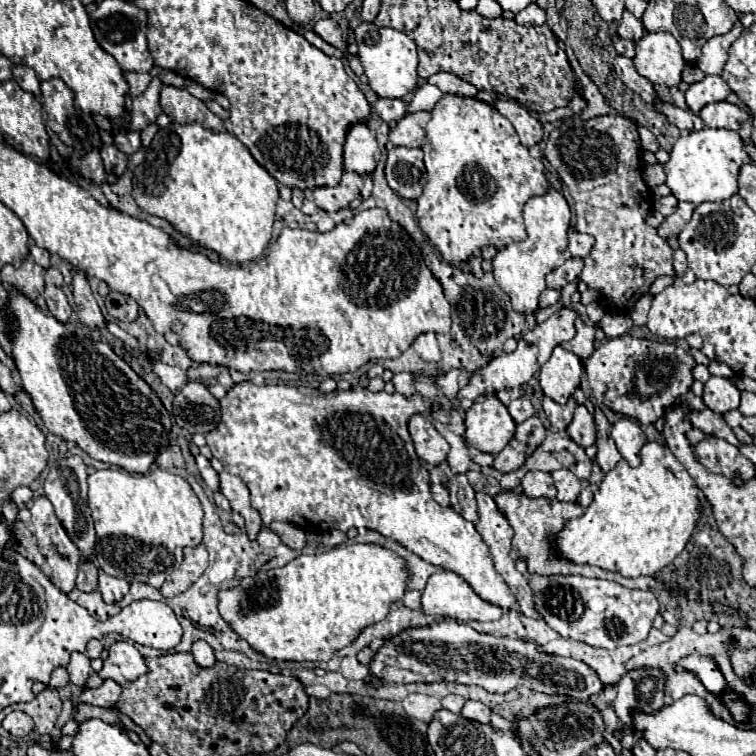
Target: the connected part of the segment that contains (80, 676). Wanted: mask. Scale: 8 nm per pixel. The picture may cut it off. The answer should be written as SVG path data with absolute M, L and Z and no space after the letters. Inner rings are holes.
M73 653L71 655L71 663L67 665L67 671L69 671L69 677L71 677L73 685L79 685L79 687L85 689L85 683L89 679L89 675L93 673L89 661L91 659L87 655L83 655L83 653Z

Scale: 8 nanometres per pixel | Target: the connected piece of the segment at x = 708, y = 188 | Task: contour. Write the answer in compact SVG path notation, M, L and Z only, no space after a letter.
M701 129L681 135L669 153L669 161L663 165L665 185L679 201L701 205L705 201L725 201L737 193L739 165L751 161L743 149L743 141L737 131L727 129Z

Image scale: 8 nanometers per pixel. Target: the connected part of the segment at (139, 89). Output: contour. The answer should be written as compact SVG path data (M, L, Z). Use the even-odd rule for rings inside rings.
M128 72L125 73L125 79L129 83L129 95L137 97L147 89L147 85L151 81L151 75L149 73Z

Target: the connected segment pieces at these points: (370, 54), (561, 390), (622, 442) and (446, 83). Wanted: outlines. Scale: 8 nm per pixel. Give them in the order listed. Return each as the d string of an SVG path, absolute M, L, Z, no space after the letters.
M361 23L355 29L355 41L359 45L359 57L369 79L369 87L385 99L401 99L417 87L417 45L405 33L391 27L377 27L373 23Z
M555 347L551 359L541 367L539 383L545 397L553 399L559 405L565 405L567 399L579 387L581 375L583 375L581 359L575 353L565 351L563 347Z
M623 417L619 419L613 429L611 429L611 437L621 453L621 457L631 465L631 467L637 467L639 465L639 451L641 447L647 443L645 439L645 433L641 431L639 423Z
M441 71L441 73L431 75L427 81L429 81L431 85L439 87L443 93L453 93L453 95L463 95L463 97L475 97L475 95L477 95L477 89L475 89L471 83L463 81L461 77L453 75L453 73Z

